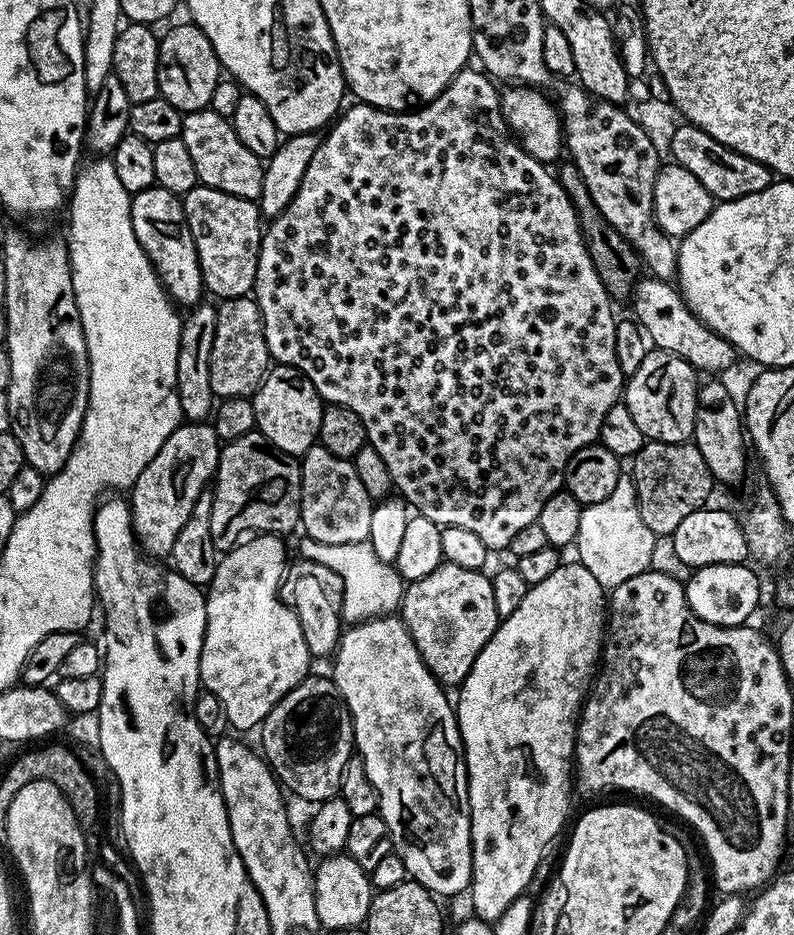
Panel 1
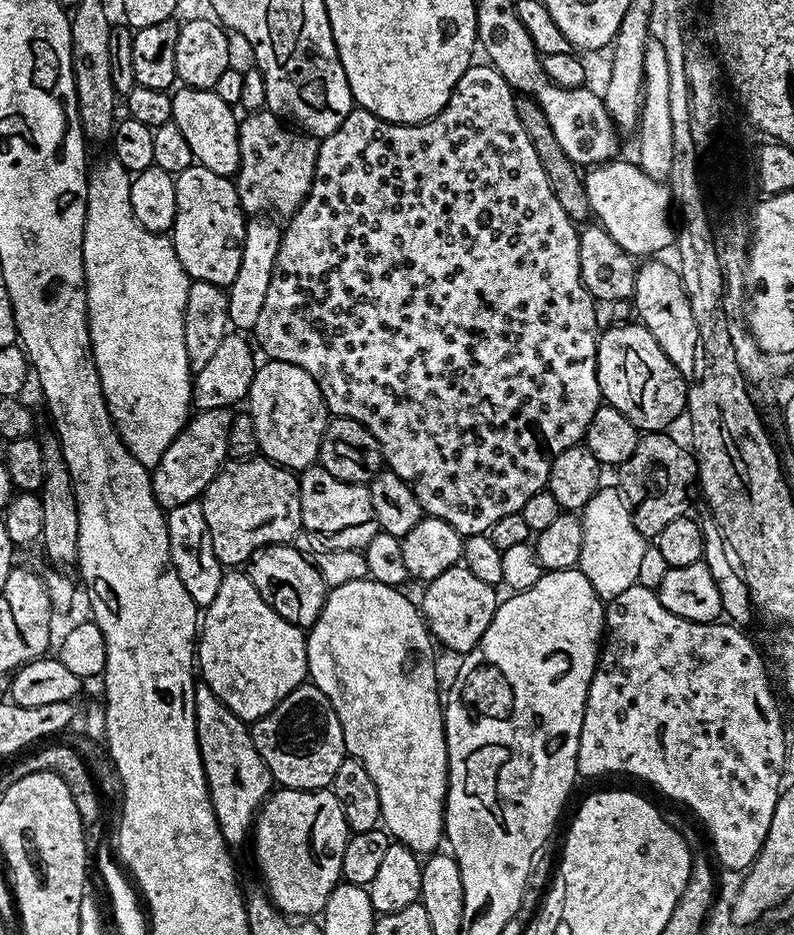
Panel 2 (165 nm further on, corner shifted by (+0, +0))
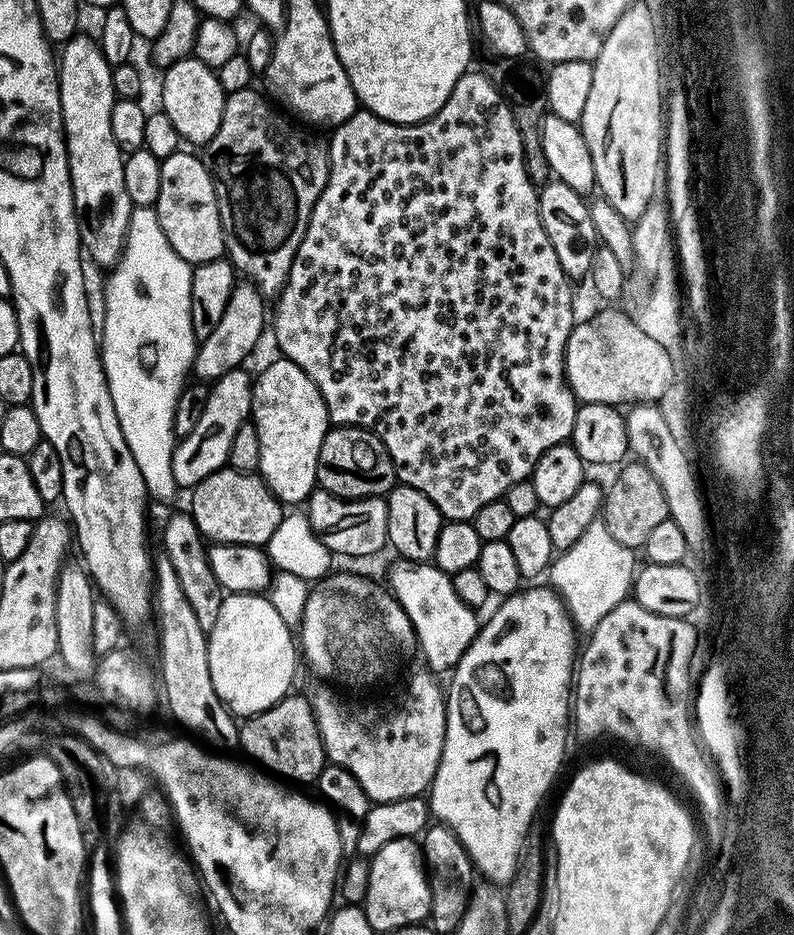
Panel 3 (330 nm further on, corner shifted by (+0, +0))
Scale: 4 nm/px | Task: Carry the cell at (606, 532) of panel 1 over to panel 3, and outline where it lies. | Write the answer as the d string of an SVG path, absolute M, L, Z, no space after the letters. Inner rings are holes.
M598 519L570 546L570 550L559 553L553 559L547 573L551 587L560 595L568 608L568 615L580 630L591 630L614 610L623 600L629 599L634 588L634 577L638 571L637 553L622 546L614 534L606 530L603 519Z

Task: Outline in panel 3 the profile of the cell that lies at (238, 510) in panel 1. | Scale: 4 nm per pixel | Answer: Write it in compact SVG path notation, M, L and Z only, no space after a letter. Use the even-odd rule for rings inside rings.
M227 466L219 468L197 484L191 489L190 496L190 511L201 536L205 541L217 544L264 546L286 515L285 505L281 504L259 475L239 472Z

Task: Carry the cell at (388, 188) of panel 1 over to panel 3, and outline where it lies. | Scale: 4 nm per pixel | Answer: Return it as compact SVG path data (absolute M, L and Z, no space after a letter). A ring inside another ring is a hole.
M469 70L464 73L462 78L450 90L450 98L442 107L434 113L429 120L419 120L416 124L395 124L389 120L378 118L370 111L358 110L346 122L335 125L333 136L328 140L328 181L310 214L310 222L306 226L306 234L298 246L298 254L294 254L294 262L290 266L290 274L284 283L284 289L280 295L275 297L276 313L270 316L270 332L276 335L276 344L280 347L279 355L285 360L294 362L306 373L318 386L322 398L326 402L328 419L333 425L358 424L362 428L371 428L376 437L386 446L390 458L396 467L397 481L406 486L414 486L414 490L422 490L434 506L438 506L441 516L445 521L467 520L472 521L474 514L482 510L489 502L503 500L505 494L518 482L529 479L542 454L554 446L565 443L571 437L574 430L574 414L578 407L576 395L570 390L568 379L564 376L564 355L566 354L566 342L572 333L572 327L578 322L578 316L572 309L572 288L570 277L562 270L558 262L558 254L554 254L554 246L550 246L550 237L546 235L546 230L542 226L540 217L540 198L537 185L533 184L532 179L526 174L526 162L524 161L524 151L522 150L522 138L516 125L516 119L512 113L512 106L505 100L504 95L492 85L491 80L483 71L475 72Z

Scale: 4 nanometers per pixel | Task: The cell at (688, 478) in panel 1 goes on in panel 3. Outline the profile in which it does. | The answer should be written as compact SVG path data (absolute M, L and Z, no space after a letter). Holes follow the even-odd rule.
M625 463L617 472L620 473L613 478L612 485L607 485L606 488L602 519L606 530L614 534L617 542L622 542L622 546L627 548L640 550L643 549L647 536L662 521L669 519L666 494L662 494L662 486L658 486L654 474L650 474L650 470L646 470L642 463Z

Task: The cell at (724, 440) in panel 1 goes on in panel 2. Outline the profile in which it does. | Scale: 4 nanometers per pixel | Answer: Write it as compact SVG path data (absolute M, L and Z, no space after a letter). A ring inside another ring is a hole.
M648 258L637 267L636 312L639 323L654 334L654 342L662 346L662 354L674 362L674 366L680 371L681 376L688 378L698 368L698 357L702 352L702 341L698 332L698 322L694 322L694 314L690 310L690 298L686 294L684 284L680 280L679 271L668 264L663 264L660 258Z

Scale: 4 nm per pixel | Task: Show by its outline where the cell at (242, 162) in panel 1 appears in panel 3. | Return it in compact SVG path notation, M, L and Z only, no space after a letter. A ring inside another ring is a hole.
M190 55L182 62L174 62L174 66L163 69L164 81L160 84L159 107L174 122L174 130L178 130L181 141L203 146L218 134L218 126L222 126L222 110L224 109L225 92L216 77L216 69L203 64L195 56Z

